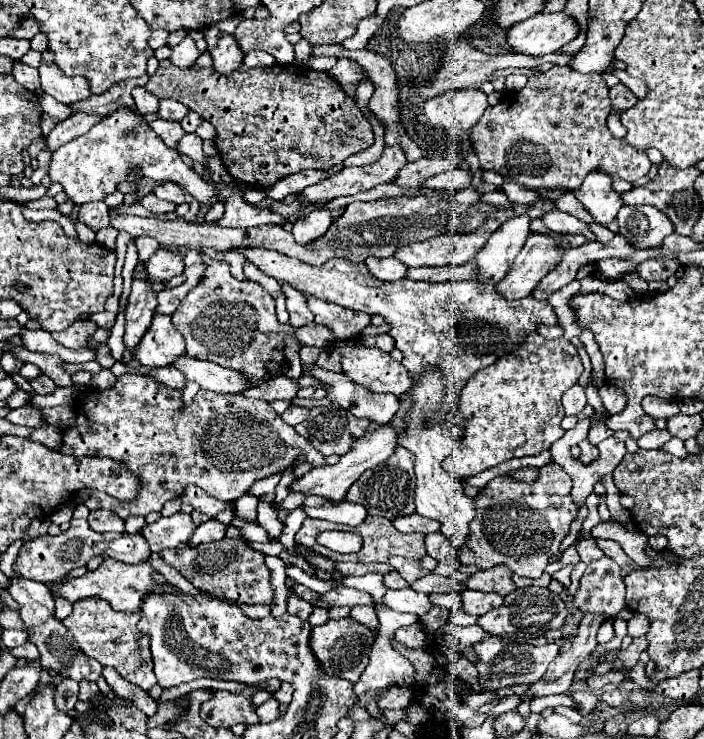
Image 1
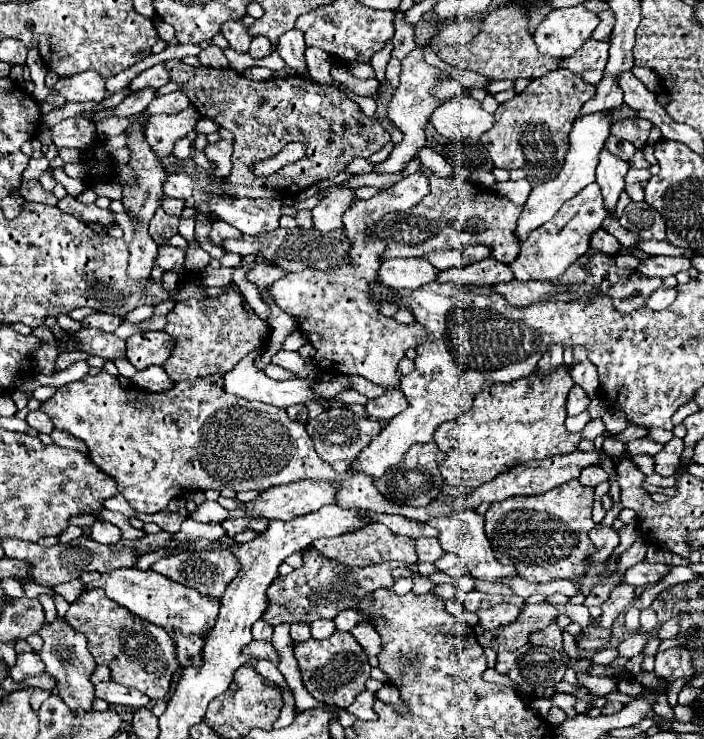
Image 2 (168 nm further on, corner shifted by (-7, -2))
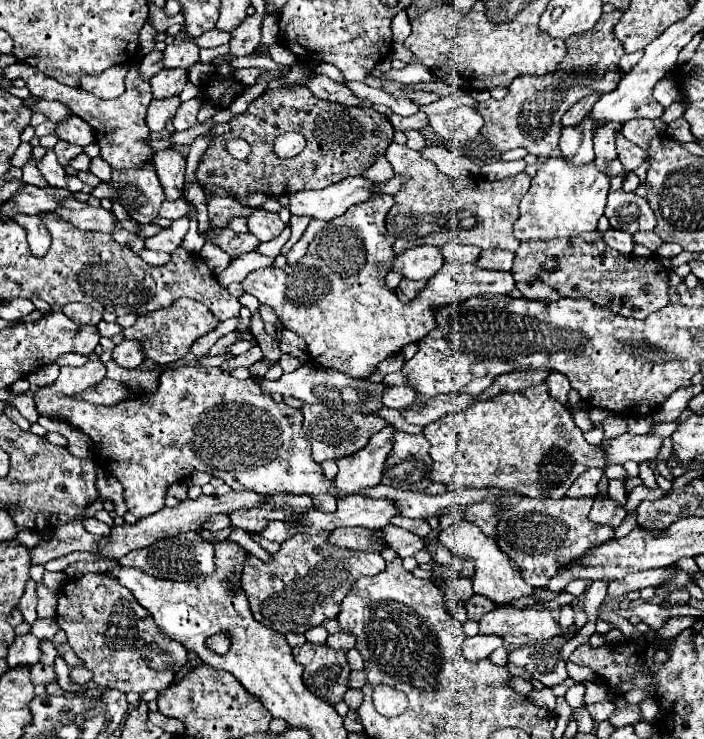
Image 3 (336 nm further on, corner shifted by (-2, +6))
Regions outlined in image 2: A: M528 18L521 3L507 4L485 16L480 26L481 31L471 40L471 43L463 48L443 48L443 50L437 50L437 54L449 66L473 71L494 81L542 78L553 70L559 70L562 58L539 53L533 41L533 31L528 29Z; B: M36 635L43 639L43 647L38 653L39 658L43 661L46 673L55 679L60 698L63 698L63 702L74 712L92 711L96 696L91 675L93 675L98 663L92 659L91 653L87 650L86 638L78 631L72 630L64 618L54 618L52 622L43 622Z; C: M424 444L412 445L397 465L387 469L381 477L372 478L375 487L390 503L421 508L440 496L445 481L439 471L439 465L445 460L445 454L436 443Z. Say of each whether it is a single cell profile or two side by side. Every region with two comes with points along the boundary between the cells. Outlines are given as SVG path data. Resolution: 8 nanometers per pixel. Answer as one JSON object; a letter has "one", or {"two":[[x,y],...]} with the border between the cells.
{"A":"one","B":"one","C":"one"}

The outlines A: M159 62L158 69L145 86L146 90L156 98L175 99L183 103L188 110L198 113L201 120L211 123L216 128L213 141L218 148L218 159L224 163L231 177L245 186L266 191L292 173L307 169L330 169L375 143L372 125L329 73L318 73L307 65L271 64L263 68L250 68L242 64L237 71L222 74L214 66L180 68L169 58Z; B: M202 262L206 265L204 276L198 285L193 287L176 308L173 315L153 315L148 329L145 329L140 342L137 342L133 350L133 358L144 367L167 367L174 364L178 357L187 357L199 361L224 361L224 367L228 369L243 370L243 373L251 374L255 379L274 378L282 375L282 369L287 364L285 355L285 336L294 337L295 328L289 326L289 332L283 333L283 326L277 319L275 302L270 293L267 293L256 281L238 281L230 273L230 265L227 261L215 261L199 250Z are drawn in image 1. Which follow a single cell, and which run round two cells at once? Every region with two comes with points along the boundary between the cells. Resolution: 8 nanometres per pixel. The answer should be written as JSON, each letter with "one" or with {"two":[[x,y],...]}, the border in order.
{"A":"one","B":{"two":[[171,316],[171,324],[183,338],[185,353]]}}

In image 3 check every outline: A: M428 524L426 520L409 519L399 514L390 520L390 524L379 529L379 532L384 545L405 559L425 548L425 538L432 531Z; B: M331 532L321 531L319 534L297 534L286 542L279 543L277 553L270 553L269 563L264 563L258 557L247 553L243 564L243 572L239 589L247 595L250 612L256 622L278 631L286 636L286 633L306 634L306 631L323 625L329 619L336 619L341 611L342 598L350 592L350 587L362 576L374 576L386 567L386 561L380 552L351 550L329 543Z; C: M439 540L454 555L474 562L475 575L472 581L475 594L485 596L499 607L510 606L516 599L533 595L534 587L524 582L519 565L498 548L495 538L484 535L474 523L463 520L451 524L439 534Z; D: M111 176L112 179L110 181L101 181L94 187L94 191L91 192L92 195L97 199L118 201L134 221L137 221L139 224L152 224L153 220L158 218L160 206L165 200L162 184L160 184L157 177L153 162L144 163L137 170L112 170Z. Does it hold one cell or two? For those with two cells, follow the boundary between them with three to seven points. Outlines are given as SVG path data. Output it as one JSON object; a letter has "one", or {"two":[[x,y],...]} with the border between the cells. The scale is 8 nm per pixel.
{"A":{"two":[[390,523],[409,530],[424,539]]},"B":"one","C":"one","D":"one"}

